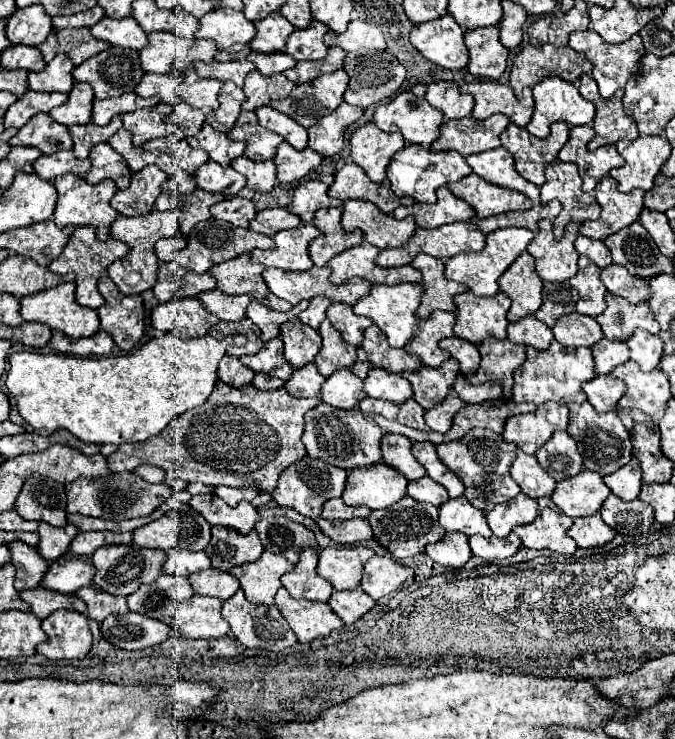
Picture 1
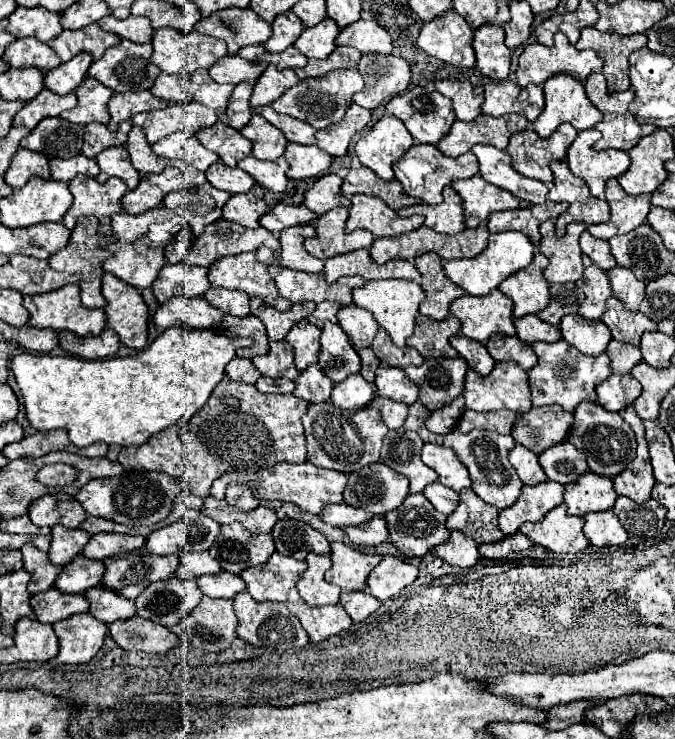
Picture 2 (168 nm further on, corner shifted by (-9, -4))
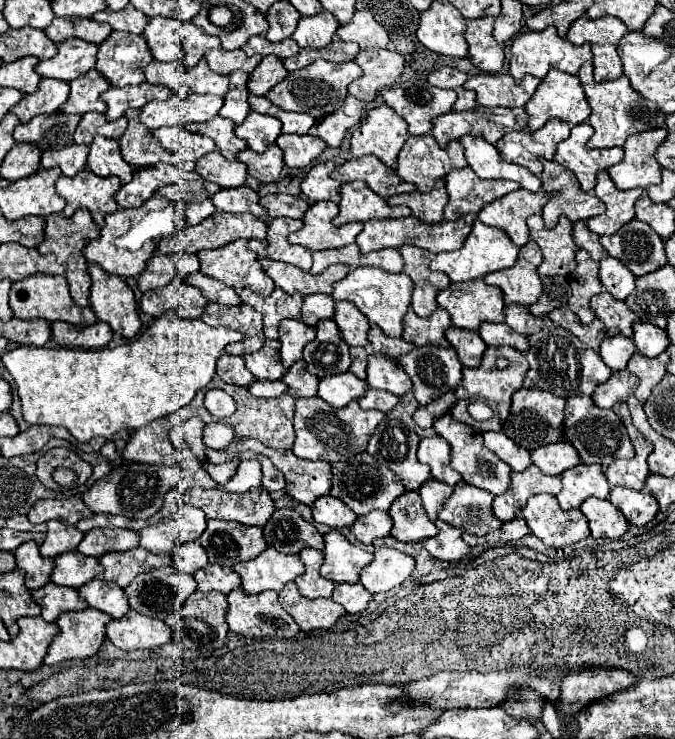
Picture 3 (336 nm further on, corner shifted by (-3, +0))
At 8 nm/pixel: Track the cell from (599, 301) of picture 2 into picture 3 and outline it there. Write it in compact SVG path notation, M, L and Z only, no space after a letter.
M582 249L576 251L576 269L570 275L570 287L572 297L568 301L568 307L580 317L582 323L590 323L594 319L592 309L588 307L588 301L602 293L602 283L598 279L598 263L590 259L590 255Z

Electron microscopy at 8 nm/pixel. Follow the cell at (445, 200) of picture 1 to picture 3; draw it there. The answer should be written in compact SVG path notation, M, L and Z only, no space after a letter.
M438 179L430 193L402 193L388 199L390 205L406 205L412 209L412 215L422 223L436 223L444 217L444 205L448 203L448 193L444 187L444 179Z

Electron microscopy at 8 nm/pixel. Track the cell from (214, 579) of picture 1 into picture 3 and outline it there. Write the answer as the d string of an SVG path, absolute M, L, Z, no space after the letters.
M206 565L206 567L198 569L198 573L194 573L194 577L198 583L198 591L202 591L202 593L220 591L220 593L228 595L232 589L240 587L240 577L228 565Z

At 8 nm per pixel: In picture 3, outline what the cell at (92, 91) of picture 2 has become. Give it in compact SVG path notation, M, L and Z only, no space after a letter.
M96 69L88 71L86 75L70 81L70 95L62 105L62 113L78 113L84 115L88 111L106 111L106 103L100 99L100 93L104 93L110 87L110 81L102 77Z

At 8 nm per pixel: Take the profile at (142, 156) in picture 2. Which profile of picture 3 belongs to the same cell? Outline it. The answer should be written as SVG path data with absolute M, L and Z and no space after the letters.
M128 109L126 117L130 119L126 133L120 139L122 157L136 169L140 167L152 167L156 163L174 163L180 165L178 157L170 153L168 149L162 149L162 145L154 139L154 135L140 123L138 109Z

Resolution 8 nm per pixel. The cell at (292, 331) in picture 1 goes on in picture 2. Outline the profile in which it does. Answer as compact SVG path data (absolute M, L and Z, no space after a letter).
M298 321L290 333L286 335L286 341L294 349L294 363L298 371L304 371L308 365L316 363L316 357L320 353L320 329L308 321Z

